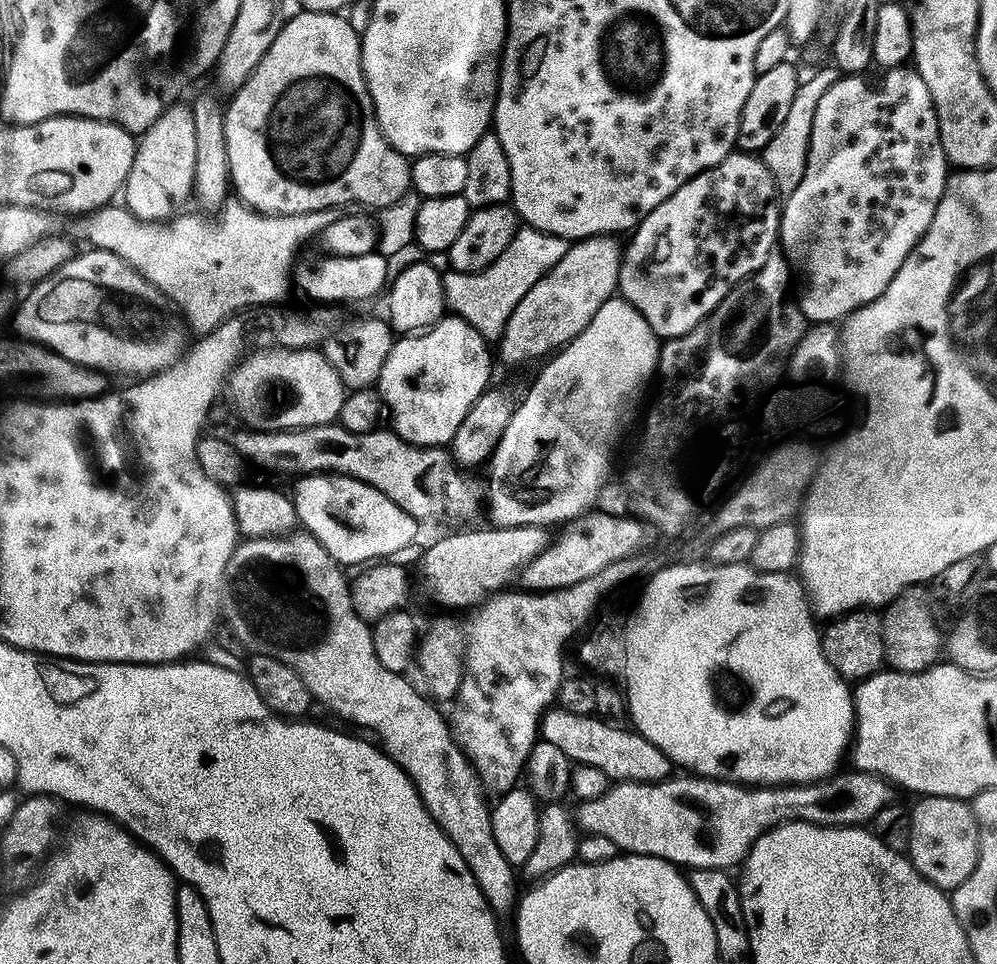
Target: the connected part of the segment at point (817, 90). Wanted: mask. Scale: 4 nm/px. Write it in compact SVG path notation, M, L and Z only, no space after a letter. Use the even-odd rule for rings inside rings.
M817 67L813 71L817 71L813 76L806 77L805 75L799 81L797 93L794 94L794 102L791 103L786 118L783 119L777 132L770 138L769 144L762 151L762 159L766 162L766 166L774 178L776 191L784 198L788 197L798 187L798 182L802 182L802 174L806 174L814 110L818 110L818 102L822 102L822 94L826 94L826 90L830 90L830 86L834 86L834 82L840 79L842 75L841 69L824 67Z

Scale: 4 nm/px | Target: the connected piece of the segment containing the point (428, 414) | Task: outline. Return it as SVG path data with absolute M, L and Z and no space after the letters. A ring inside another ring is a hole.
M451 314L424 332L401 335L392 345L382 377L396 435L419 448L451 445L470 406L490 387L494 352L488 348L489 341L470 322Z

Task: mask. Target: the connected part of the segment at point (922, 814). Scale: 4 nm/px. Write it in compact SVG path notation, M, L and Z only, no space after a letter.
M925 796L915 801L916 805L911 805L910 811L912 813L912 821L910 822L910 842L906 849L906 855L911 860L912 865L917 868L922 875L934 886L943 888L945 890L954 890L962 882L966 882L966 878L970 878L970 874L976 865L976 859L980 853L980 831L976 829L976 815L972 813L971 807L963 800L955 800L954 798L942 798L941 796Z

